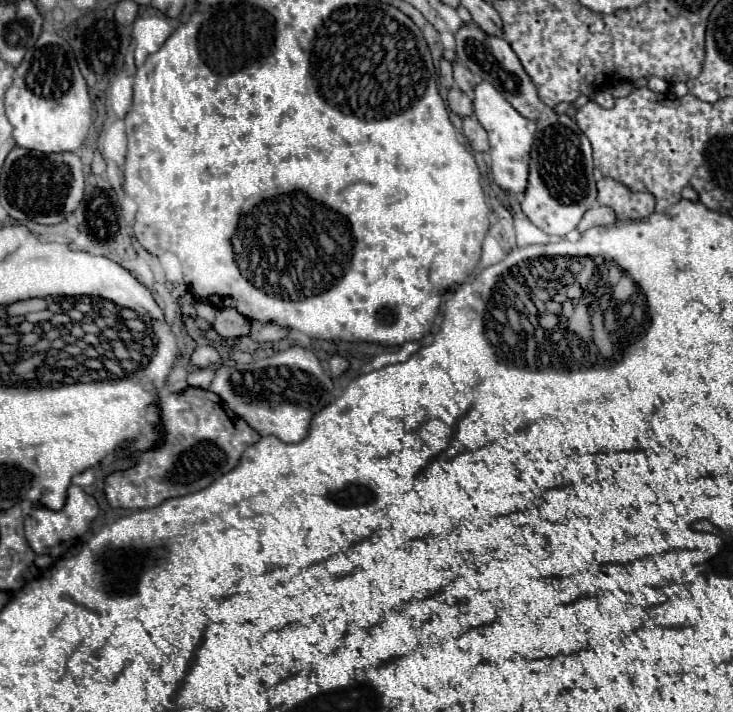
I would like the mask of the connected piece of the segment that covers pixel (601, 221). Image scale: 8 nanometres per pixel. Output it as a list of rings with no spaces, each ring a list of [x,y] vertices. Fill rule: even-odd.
[[[597,205],[597,207],[593,207],[593,209],[589,209],[585,215],[583,215],[583,219],[581,219],[581,223],[579,223],[579,231],[583,233],[583,231],[587,231],[587,229],[591,229],[591,227],[597,227],[597,225],[611,225],[611,223],[615,223],[617,219],[615,219],[615,213],[611,211],[611,207],[601,207],[601,205]]]

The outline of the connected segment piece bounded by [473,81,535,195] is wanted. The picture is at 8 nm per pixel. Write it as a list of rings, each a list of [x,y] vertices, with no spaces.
[[[487,81],[479,83],[473,93],[473,109],[475,117],[481,123],[481,127],[489,135],[489,145],[491,145],[491,175],[493,181],[503,189],[513,195],[523,195],[527,189],[527,175],[529,175],[529,151],[533,145],[533,135],[535,135],[535,123],[519,115],[511,103],[505,101],[505,97]]]

